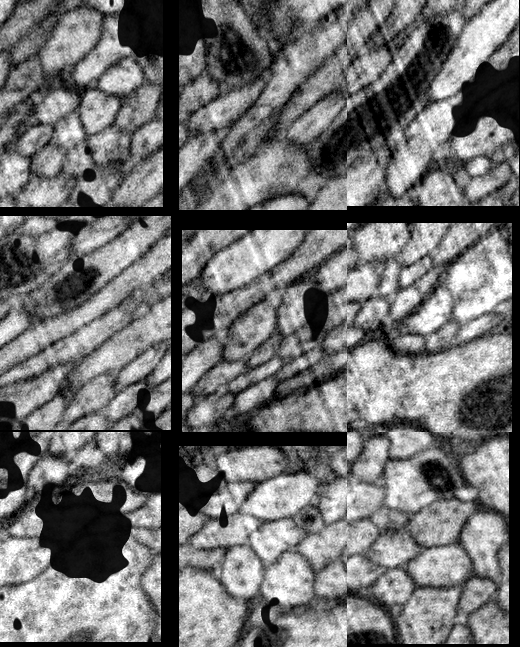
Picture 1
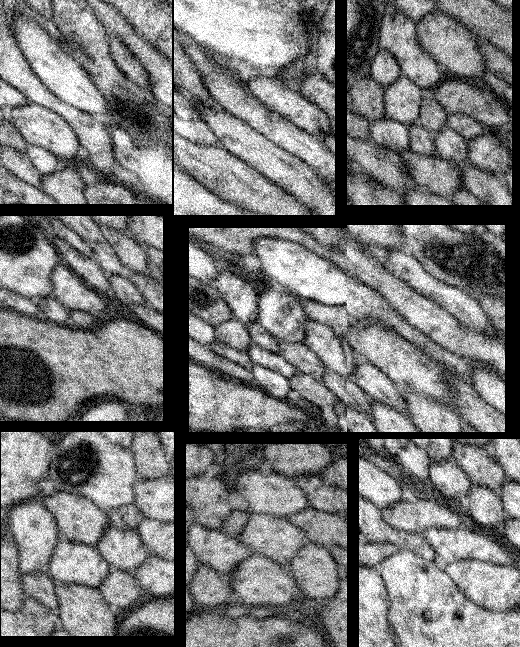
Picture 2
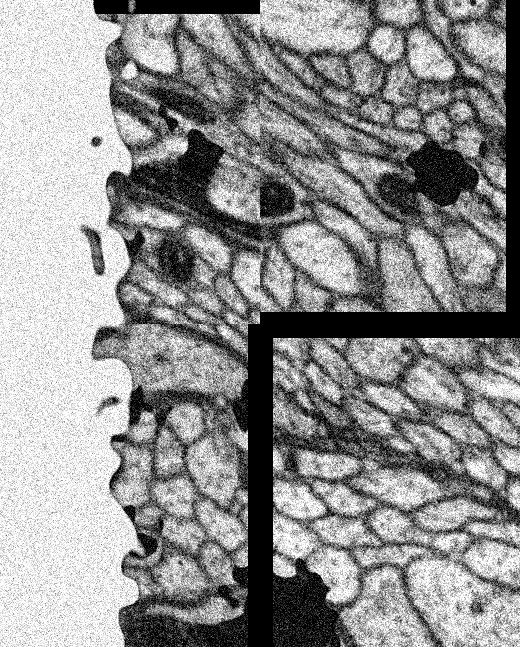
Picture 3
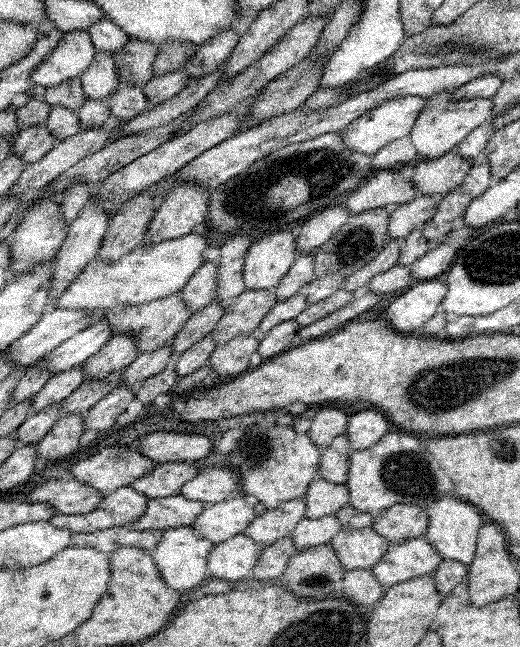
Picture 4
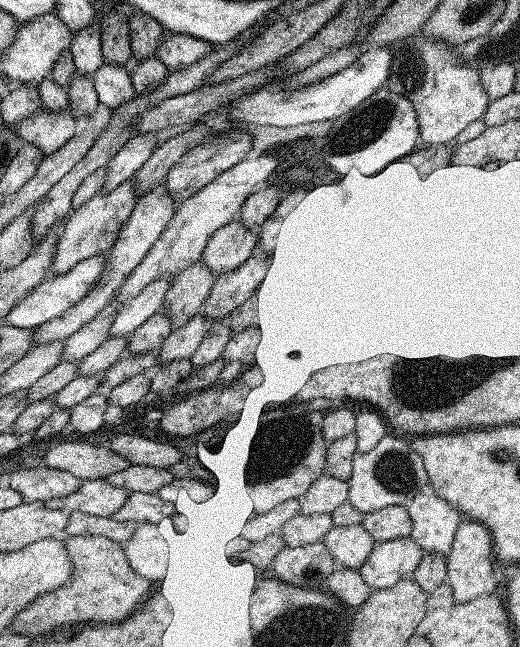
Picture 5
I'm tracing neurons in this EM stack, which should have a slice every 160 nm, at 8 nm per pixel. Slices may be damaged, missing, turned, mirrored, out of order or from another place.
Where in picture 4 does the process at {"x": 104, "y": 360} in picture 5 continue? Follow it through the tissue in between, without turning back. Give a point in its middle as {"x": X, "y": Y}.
{"x": 59, "y": 387}

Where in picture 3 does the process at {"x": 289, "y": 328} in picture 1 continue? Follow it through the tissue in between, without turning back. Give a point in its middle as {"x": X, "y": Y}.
{"x": 217, "y": 253}

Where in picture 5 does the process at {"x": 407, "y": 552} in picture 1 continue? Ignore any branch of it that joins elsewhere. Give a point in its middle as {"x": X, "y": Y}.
{"x": 350, "y": 546}

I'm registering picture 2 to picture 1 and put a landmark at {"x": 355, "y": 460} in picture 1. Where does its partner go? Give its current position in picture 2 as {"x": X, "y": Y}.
{"x": 154, "y": 456}

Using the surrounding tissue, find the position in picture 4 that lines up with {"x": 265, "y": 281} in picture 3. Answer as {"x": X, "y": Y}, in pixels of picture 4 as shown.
{"x": 238, "y": 299}

